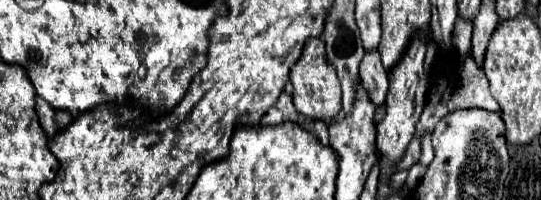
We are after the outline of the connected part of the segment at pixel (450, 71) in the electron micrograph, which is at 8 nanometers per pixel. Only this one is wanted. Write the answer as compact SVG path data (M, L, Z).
M452 49L448 51L438 51L436 61L432 65L430 71L430 83L428 83L428 93L426 93L426 105L424 111L416 123L416 133L414 139L410 141L404 157L394 165L394 171L408 171L418 159L420 159L420 139L424 133L434 131L436 123L448 113L454 111L456 107L484 107L488 111L500 111L500 105L496 103L496 99L490 95L490 87L488 87L488 79L484 75L484 71L478 67L478 63L472 59L472 51L466 53L462 65L458 65L458 59L454 55Z

